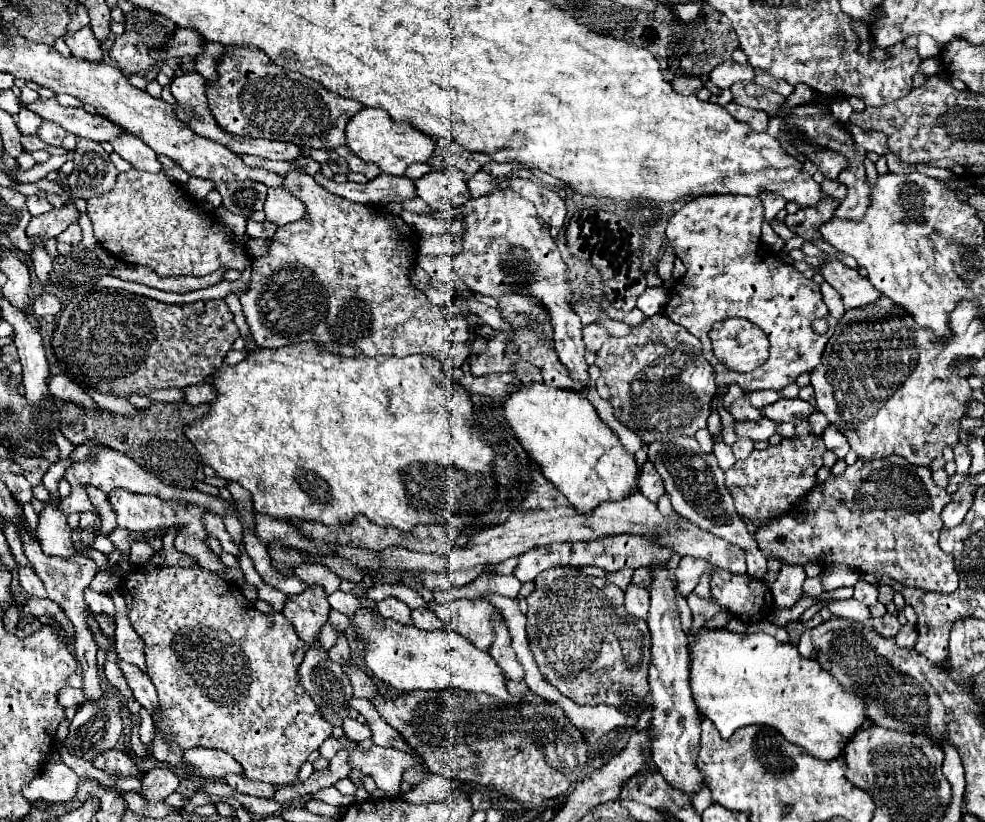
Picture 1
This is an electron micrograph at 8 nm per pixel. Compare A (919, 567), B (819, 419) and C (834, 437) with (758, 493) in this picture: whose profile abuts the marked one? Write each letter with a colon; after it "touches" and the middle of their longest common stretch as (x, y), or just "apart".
A: touches (791, 506)
B: touches (812, 430)
C: touches (823, 442)

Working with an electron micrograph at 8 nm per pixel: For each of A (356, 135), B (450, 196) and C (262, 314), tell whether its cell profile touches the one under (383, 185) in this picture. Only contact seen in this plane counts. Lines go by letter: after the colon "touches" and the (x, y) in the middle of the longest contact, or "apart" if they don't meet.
A: touches (391, 174)
B: touches (415, 188)
C: touches (341, 196)

